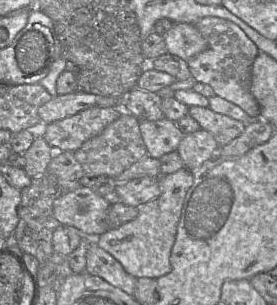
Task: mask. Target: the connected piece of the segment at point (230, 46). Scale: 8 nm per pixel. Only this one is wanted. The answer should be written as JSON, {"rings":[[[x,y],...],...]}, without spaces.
{"rings":[[[204,17],[194,25],[208,44],[202,53],[187,61],[191,77],[199,83],[209,85],[216,96],[219,96],[240,107],[253,119],[260,118],[260,107],[251,93],[251,74],[255,58],[260,52],[256,45],[234,23],[217,17]]]}

